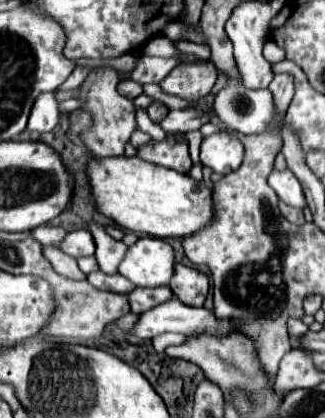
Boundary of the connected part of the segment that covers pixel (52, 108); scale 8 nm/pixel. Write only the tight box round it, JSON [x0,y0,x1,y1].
[27,93,59,133]

